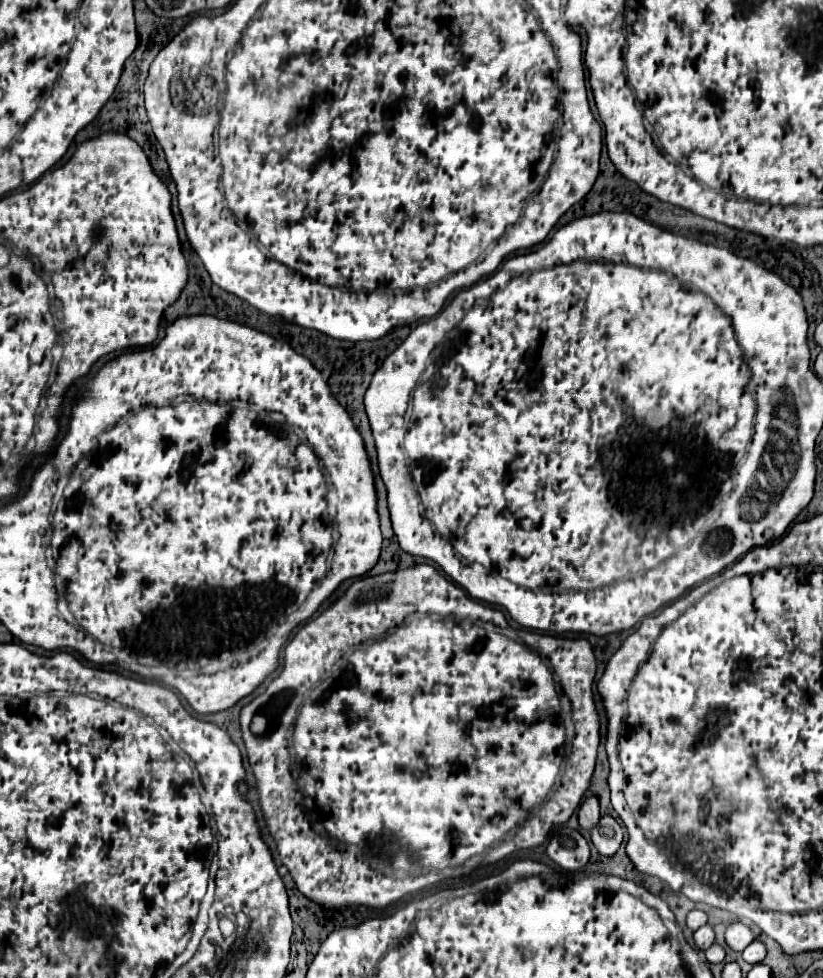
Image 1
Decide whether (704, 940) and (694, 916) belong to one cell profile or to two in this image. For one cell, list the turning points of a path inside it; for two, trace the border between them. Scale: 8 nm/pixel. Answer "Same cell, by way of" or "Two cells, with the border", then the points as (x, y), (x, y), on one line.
Two cells, with the border (694, 932), (697, 931), (697, 929), (703, 927), (703, 925), (708, 924)

